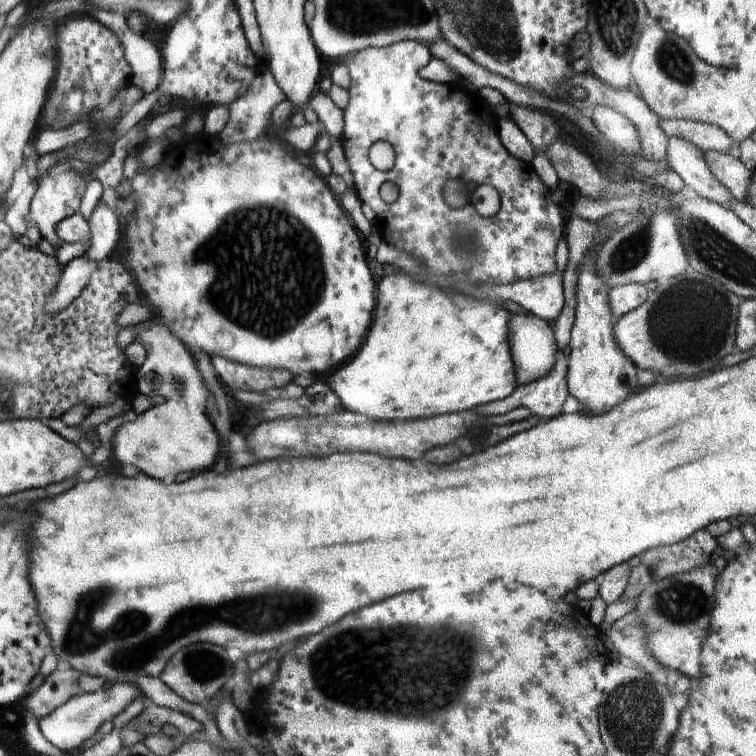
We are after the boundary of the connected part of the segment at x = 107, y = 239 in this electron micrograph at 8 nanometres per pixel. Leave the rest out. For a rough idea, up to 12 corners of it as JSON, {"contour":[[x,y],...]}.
{"contour":[[100,200],[88,220],[88,261],[112,257],[120,244],[117,213]]}

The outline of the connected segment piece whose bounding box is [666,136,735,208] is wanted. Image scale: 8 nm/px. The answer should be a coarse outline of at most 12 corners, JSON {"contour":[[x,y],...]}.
{"contour":[[667,137],[670,169],[699,198],[719,205],[735,194],[714,177],[704,151]]}

